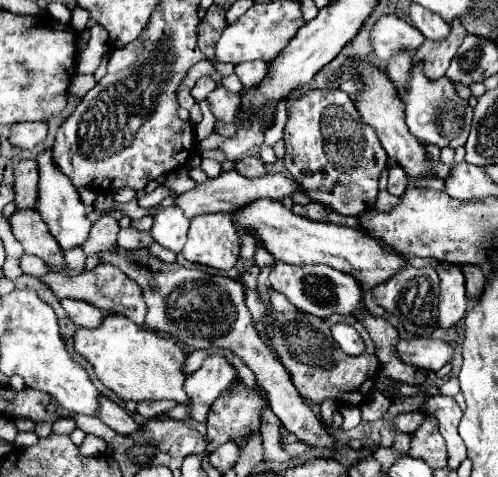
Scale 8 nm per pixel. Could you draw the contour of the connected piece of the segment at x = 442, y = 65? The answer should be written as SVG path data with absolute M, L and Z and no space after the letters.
M451 24L449 40L443 40L443 42L425 40L425 44L413 56L413 64L423 64L423 72L429 80L443 78L465 36L467 36L467 30L463 28L463 24Z

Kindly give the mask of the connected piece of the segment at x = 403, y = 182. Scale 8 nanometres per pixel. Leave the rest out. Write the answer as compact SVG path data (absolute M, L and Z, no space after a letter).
M391 162L391 168L389 168L389 182L387 182L387 190L393 194L393 196L401 196L405 192L409 184L409 178L405 176L405 172L401 172L401 166L395 166Z

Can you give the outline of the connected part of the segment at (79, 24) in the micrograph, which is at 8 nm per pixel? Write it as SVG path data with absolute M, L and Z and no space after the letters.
M75 8L73 10L73 18L71 18L71 26L77 30L77 32L83 32L85 30L85 24L89 20L89 12L85 12L83 8Z

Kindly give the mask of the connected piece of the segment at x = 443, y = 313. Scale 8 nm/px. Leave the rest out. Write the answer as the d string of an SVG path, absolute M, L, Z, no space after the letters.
M439 264L439 326L455 326L467 312L465 276L461 264Z

